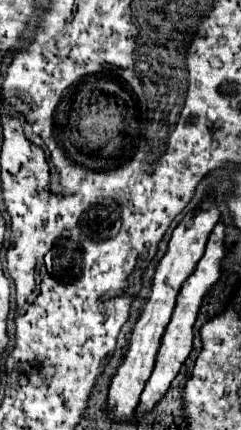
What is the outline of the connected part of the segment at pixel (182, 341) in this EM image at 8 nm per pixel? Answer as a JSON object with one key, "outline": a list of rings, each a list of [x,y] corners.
{"outline":[[[218,224],[210,238],[208,238],[208,244],[206,244],[206,252],[204,256],[200,258],[196,270],[190,274],[190,278],[182,284],[182,290],[176,298],[176,308],[174,308],[174,314],[172,314],[172,320],[162,336],[162,344],[158,348],[158,354],[156,354],[156,364],[154,364],[154,372],[152,376],[148,378],[146,382],[146,388],[140,396],[140,406],[138,406],[138,414],[146,414],[148,410],[152,410],[156,406],[156,402],[166,394],[170,382],[176,378],[180,366],[184,364],[184,360],[188,358],[190,350],[192,350],[192,326],[196,322],[196,314],[198,314],[198,308],[200,308],[200,302],[202,298],[206,296],[206,292],[218,282],[220,278],[220,264],[222,264],[222,258],[224,258],[224,224]]]}

